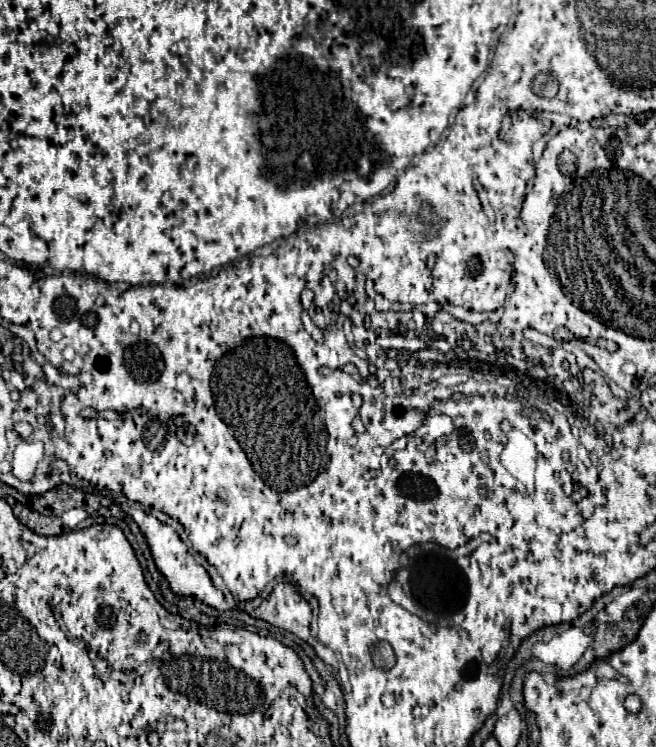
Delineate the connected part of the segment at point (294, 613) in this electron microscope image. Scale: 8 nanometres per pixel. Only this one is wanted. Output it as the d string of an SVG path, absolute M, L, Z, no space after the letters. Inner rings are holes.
M276 582L272 592L260 602L248 602L248 612L258 618L266 618L270 624L294 632L302 640L310 638L310 620L312 608L302 598L300 590L292 582ZM288 592L288 594L286 594ZM290 600L290 604L286 602Z

